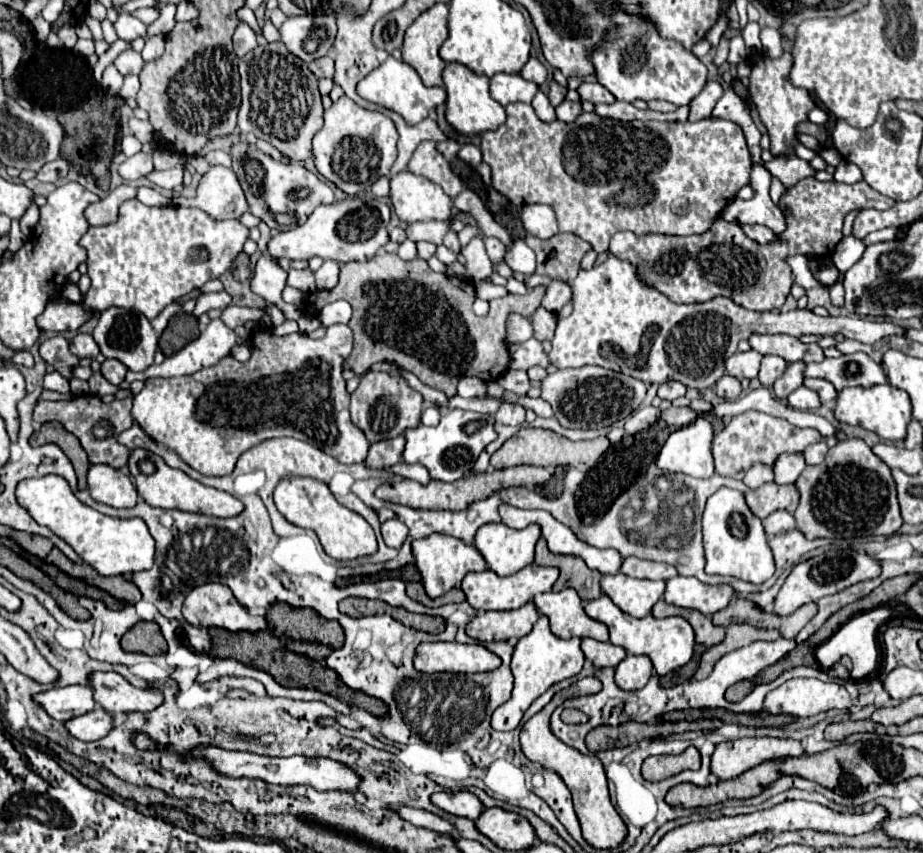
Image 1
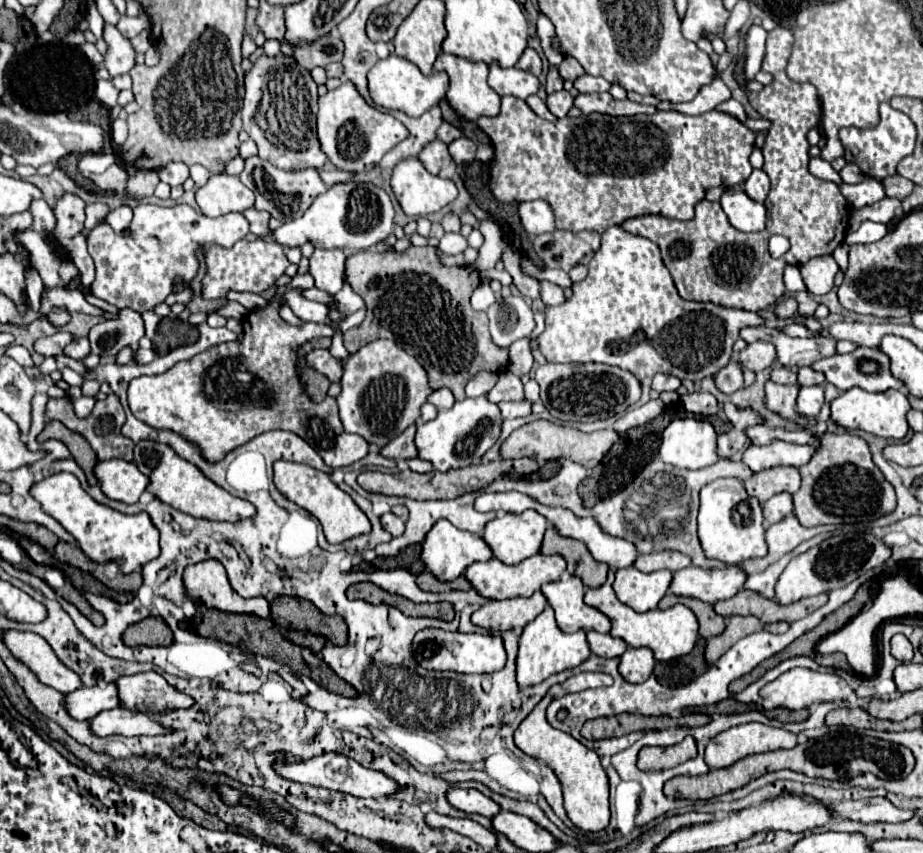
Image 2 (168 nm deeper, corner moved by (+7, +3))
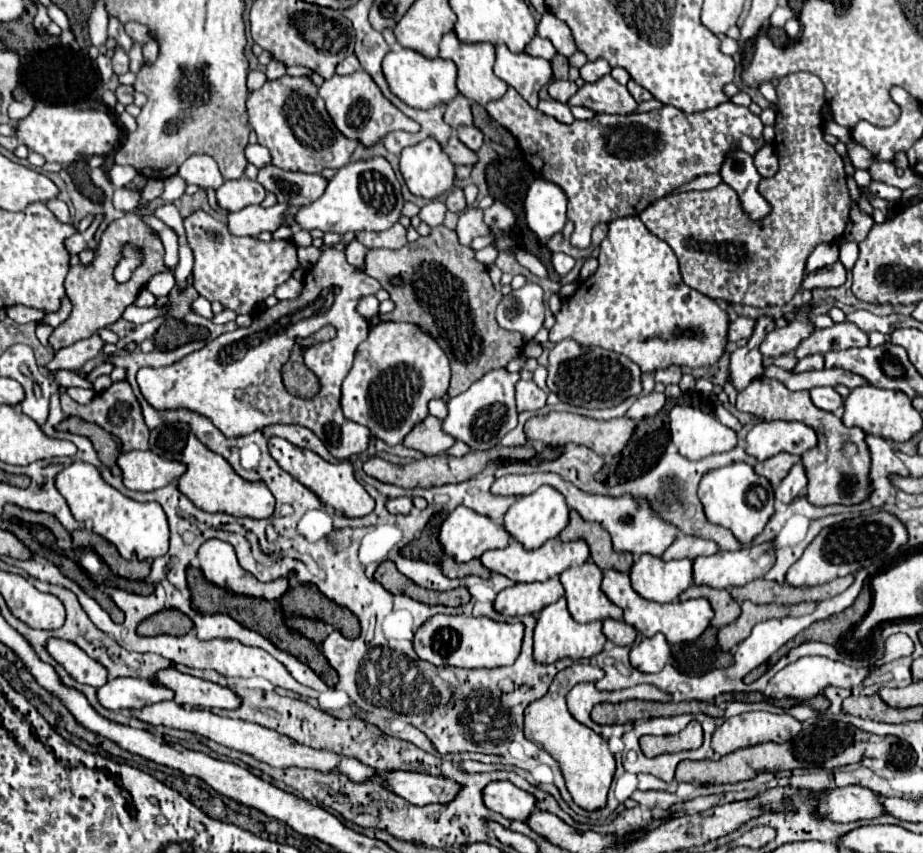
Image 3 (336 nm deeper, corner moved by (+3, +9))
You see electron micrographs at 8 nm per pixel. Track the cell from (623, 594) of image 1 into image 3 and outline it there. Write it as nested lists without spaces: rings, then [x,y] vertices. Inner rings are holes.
[[[642,555],[630,569],[632,587],[644,599],[670,603],[684,593],[692,581],[692,559],[662,561],[660,557]]]

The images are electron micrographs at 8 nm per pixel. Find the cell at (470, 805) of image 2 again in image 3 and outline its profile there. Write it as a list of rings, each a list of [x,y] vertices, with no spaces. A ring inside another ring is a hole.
[[[510,781],[490,783],[484,789],[484,803],[488,809],[516,821],[526,821],[536,811],[536,797],[528,791],[518,789]]]

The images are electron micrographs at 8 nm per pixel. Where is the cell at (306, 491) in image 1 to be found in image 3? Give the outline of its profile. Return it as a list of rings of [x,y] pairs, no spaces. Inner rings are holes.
[[[272,437],[268,441],[268,449],[270,449],[270,455],[278,461],[278,465],[284,471],[288,471],[292,477],[296,477],[300,483],[304,483],[308,489],[312,489],[322,499],[324,505],[328,505],[336,511],[342,511],[346,517],[362,517],[374,509],[374,499],[368,495],[368,491],[354,477],[352,461],[328,463],[320,455],[316,455],[314,451],[300,449],[282,437]]]

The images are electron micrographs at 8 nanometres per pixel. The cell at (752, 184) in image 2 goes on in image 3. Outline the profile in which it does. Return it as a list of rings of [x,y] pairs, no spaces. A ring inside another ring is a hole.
[[[764,145],[760,147],[756,153],[754,153],[754,163],[758,167],[758,173],[762,177],[774,177],[776,171],[778,171],[778,157],[776,157],[776,151],[772,145]]]

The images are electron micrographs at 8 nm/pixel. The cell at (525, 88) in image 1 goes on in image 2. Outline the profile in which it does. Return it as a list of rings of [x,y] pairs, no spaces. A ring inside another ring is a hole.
[[[490,65],[490,75],[488,75],[488,85],[502,97],[502,95],[512,95],[518,99],[526,99],[528,95],[536,93],[540,83],[538,79],[522,69],[510,67],[510,69],[500,69],[498,65]]]

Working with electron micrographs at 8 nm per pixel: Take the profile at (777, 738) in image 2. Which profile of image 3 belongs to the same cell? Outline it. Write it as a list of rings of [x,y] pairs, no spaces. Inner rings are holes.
[[[752,711],[726,719],[716,727],[712,735],[712,749],[718,755],[728,755],[736,749],[758,745],[758,743],[784,743],[800,733],[800,721],[792,715]]]

